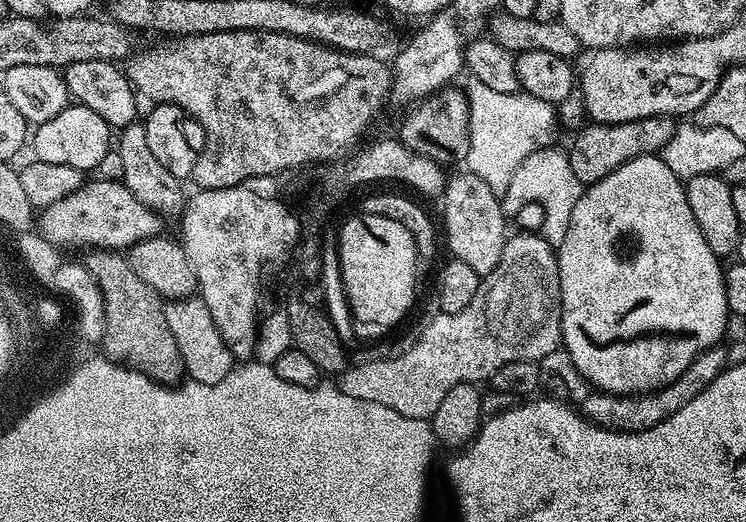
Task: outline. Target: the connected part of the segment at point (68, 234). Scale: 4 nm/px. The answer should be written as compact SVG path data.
M89 179L74 194L46 206L39 213L39 235L60 248L111 248L127 250L146 238L165 231L165 217L134 198L124 183L118 180Z

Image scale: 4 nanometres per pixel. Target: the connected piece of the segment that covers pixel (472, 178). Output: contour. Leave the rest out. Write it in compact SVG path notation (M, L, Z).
M461 170L457 176L449 175L447 177L444 190L442 193L442 201L444 200L444 232L442 228L442 236L448 239L448 248L452 251L451 255L457 260L466 262L475 273L481 278L498 266L498 262L502 258L502 250L505 248L505 242L508 237L506 230L507 217L504 214L503 203L496 196L490 186L476 174Z

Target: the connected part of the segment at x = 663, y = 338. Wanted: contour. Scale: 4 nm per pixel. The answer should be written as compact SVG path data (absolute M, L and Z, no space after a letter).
M656 154L650 156L639 156L630 162L626 162L622 166L618 166L618 170L614 170L610 174L606 174L606 178L602 178L597 184L589 184L585 187L584 192L578 198L578 206L574 206L574 214L570 214L570 226L566 230L566 238L558 245L558 259L560 261L560 289L562 290L562 330L564 331L564 339L562 341L563 351L570 354L570 358L578 366L578 370L588 381L593 389L599 390L601 393L612 393L620 396L643 396L644 393L654 393L660 388L666 388L683 375L688 366L695 362L695 359L703 352L710 348L715 348L721 343L720 339L724 336L724 331L728 328L728 319L730 313L728 311L728 303L726 302L726 286L724 285L725 269L722 267L721 257L714 254L714 250L710 250L710 246L706 242L706 238L702 234L702 230L698 226L698 222L694 218L694 210L690 210L690 202L686 198L686 190L684 189L685 181L679 180L674 174L674 170L670 170L670 166L666 166L666 162Z

